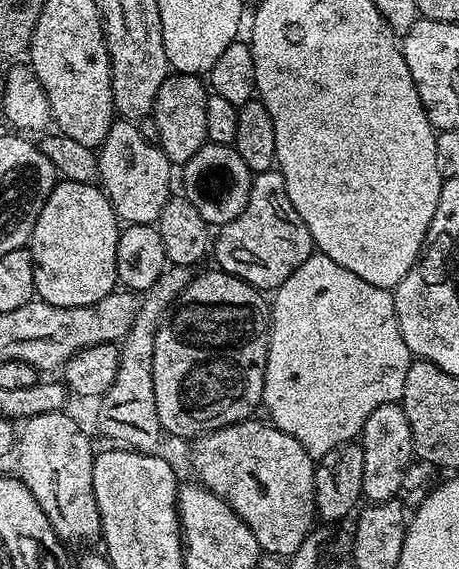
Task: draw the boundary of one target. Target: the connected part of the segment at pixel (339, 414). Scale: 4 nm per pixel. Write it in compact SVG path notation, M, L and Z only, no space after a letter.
M315 251L273 293L270 310L270 345L264 370L262 404L269 423L292 434L304 450L315 458L336 446L351 443L361 433L364 422L376 406L399 403L404 394L404 378L411 362L410 351L400 334L391 289L372 286Z

